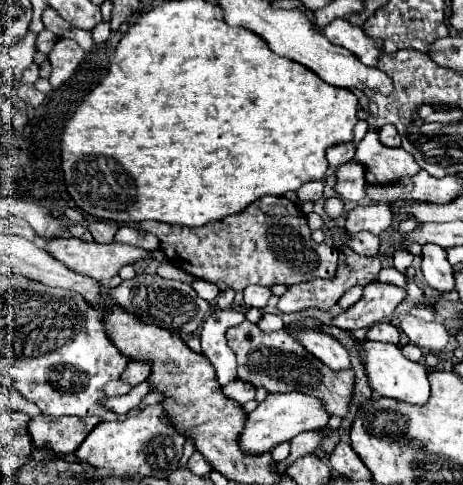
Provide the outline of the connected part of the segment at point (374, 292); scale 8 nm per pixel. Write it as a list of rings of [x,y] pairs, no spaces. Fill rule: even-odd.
[[[370,283],[370,287],[364,287],[364,293],[358,303],[354,303],[348,311],[338,315],[334,319],[336,327],[354,331],[354,329],[366,329],[376,323],[386,321],[394,309],[404,301],[406,289],[390,285],[390,283]]]

